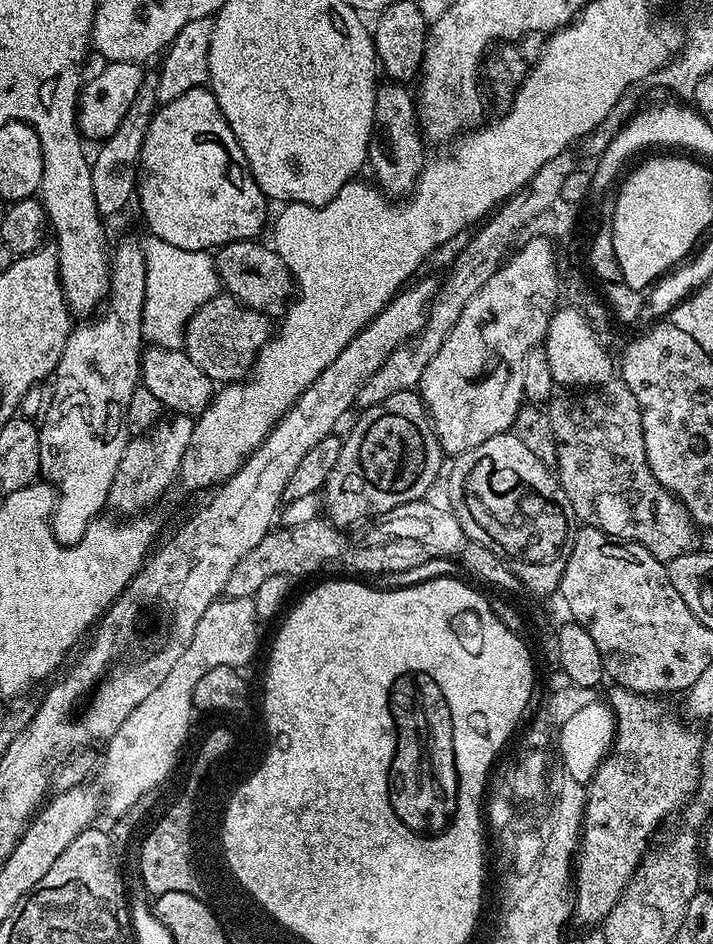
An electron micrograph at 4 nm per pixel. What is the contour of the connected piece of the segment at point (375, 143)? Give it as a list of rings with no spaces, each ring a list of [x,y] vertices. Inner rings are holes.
[[[385,81],[376,90],[375,122],[372,127],[368,164],[375,183],[385,195],[404,198],[411,195],[425,161],[422,134],[418,127],[418,104],[403,83]]]

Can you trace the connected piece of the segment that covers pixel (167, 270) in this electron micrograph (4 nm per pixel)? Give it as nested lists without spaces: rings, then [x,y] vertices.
[[[149,235],[147,239],[142,244],[146,266],[146,290],[140,311],[142,336],[149,345],[176,350],[183,345],[184,327],[188,319],[221,291],[218,264],[213,257],[211,260],[208,252],[182,250],[178,246],[170,246],[170,242],[162,242],[154,235]]]

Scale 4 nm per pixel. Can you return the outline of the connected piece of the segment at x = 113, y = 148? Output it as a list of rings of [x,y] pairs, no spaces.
[[[152,74],[145,75],[144,85],[138,90],[134,98],[134,106],[126,110],[126,118],[118,125],[118,130],[110,134],[99,145],[100,148],[91,157],[92,181],[94,182],[94,202],[98,206],[101,217],[109,218],[115,212],[120,212],[128,204],[128,199],[133,199],[138,188],[138,165],[142,142],[146,138],[146,130],[152,121],[152,114],[158,107],[156,99],[156,79]]]

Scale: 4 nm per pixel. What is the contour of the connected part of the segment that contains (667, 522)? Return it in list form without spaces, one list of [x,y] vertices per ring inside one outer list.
[[[613,378],[606,384],[593,386],[587,390],[577,391],[577,396],[559,396],[553,395],[546,404],[546,411],[550,418],[550,426],[554,426],[554,438],[556,439],[556,463],[554,471],[559,479],[562,490],[566,490],[566,498],[570,498],[570,506],[574,510],[576,520],[581,525],[589,528],[596,528],[600,532],[605,532],[609,538],[629,544],[641,544],[650,554],[654,554],[654,558],[662,561],[670,561],[678,558],[684,552],[689,551],[693,547],[692,544],[692,528],[694,529],[694,521],[684,508],[684,505],[672,495],[671,492],[662,487],[658,482],[658,478],[654,478],[654,474],[648,465],[646,458],[646,442],[642,434],[642,418],[640,417],[640,407],[638,406],[634,394],[630,394],[630,390],[624,385],[623,380]]]

